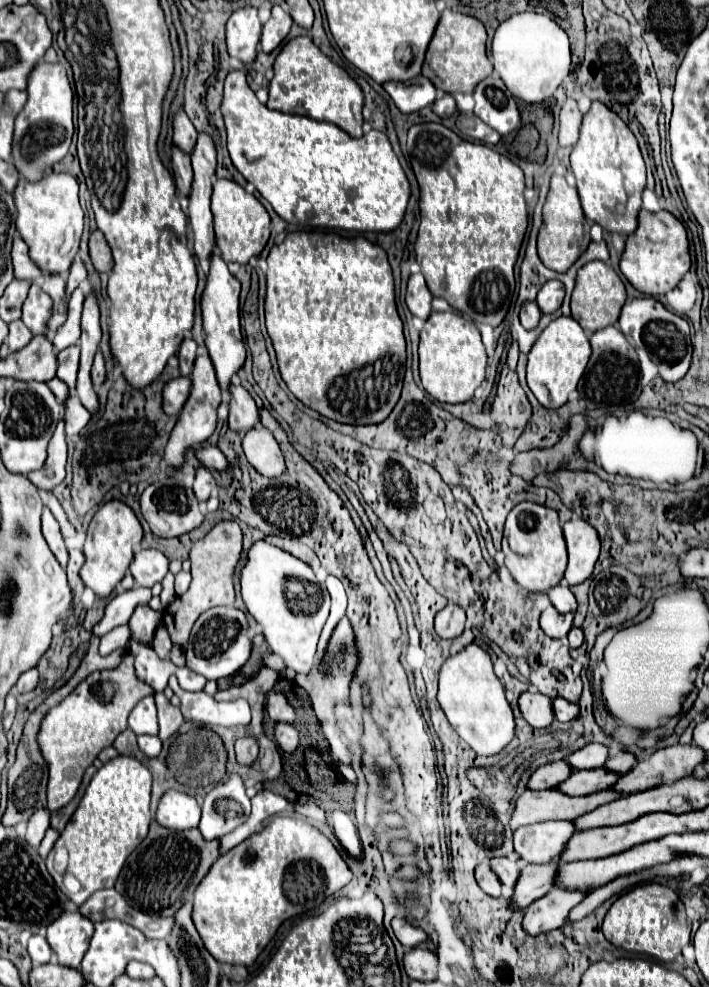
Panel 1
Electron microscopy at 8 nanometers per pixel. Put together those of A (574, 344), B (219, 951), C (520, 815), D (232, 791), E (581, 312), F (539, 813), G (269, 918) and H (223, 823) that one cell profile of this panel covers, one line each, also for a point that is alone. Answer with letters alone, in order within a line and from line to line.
A
B G
C F
D H
E

